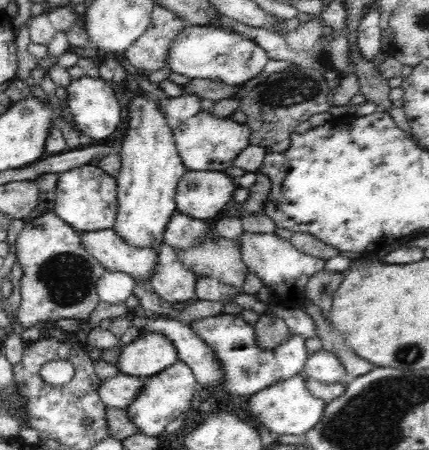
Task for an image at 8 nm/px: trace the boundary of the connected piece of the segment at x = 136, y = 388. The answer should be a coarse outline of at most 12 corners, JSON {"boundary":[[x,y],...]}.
{"boundary":[[119,372],[99,386],[105,406],[125,410],[146,378]]}

